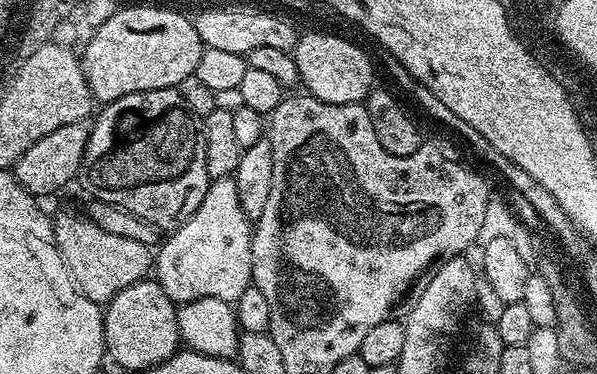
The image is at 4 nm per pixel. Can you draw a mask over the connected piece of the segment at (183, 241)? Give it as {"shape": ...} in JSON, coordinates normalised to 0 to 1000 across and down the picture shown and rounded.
{"shape":[[[390,473],[355,479],[347,503],[347,524],[340,524],[340,545],[333,545],[330,564],[278,636],[283,639],[278,647],[275,639],[260,668],[260,751],[273,770],[273,781],[280,781],[291,813],[342,797],[395,813],[400,791],[414,781],[424,751],[424,620],[420,586],[407,567],[407,545],[400,545],[400,513]]]}

